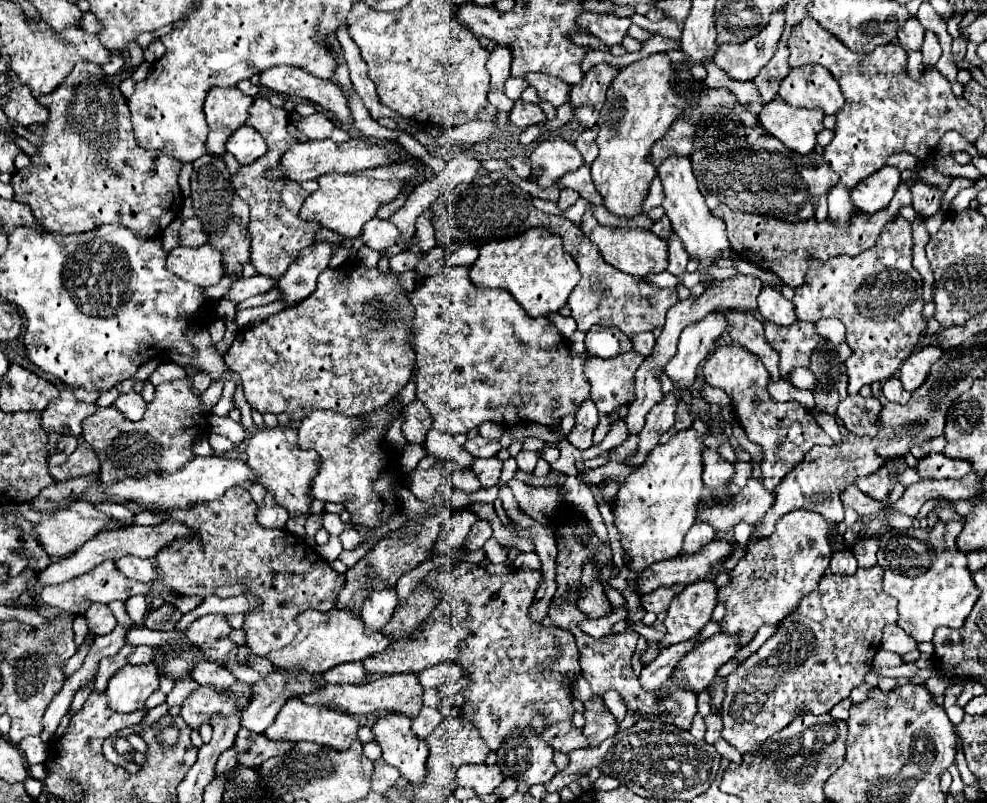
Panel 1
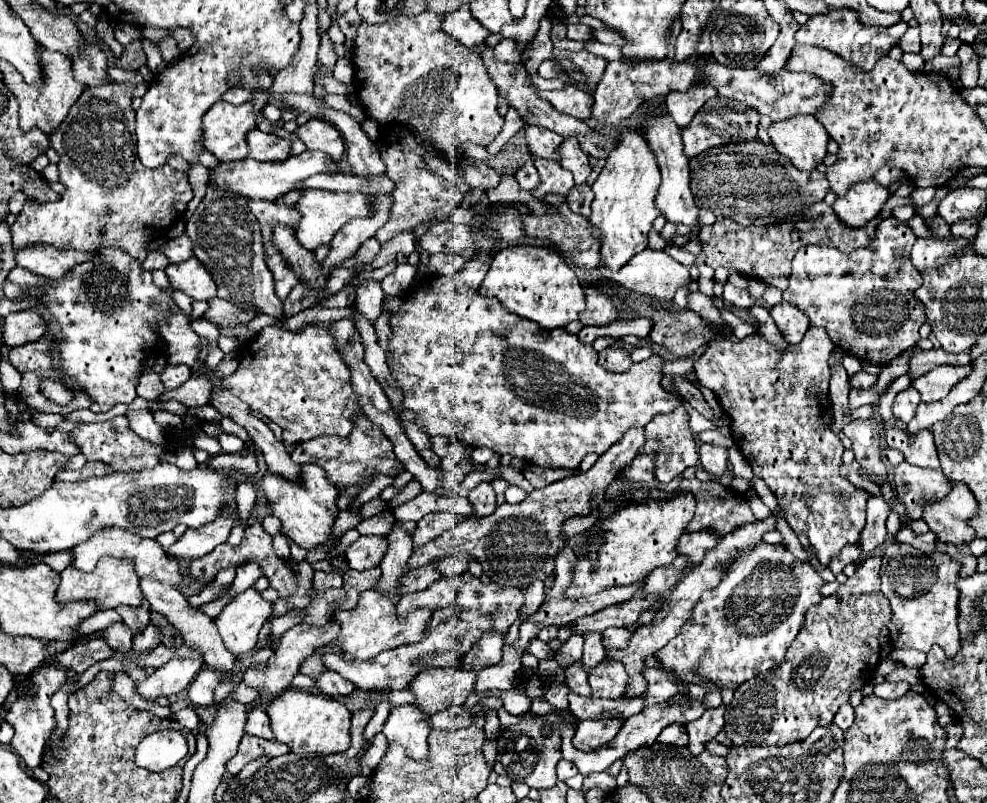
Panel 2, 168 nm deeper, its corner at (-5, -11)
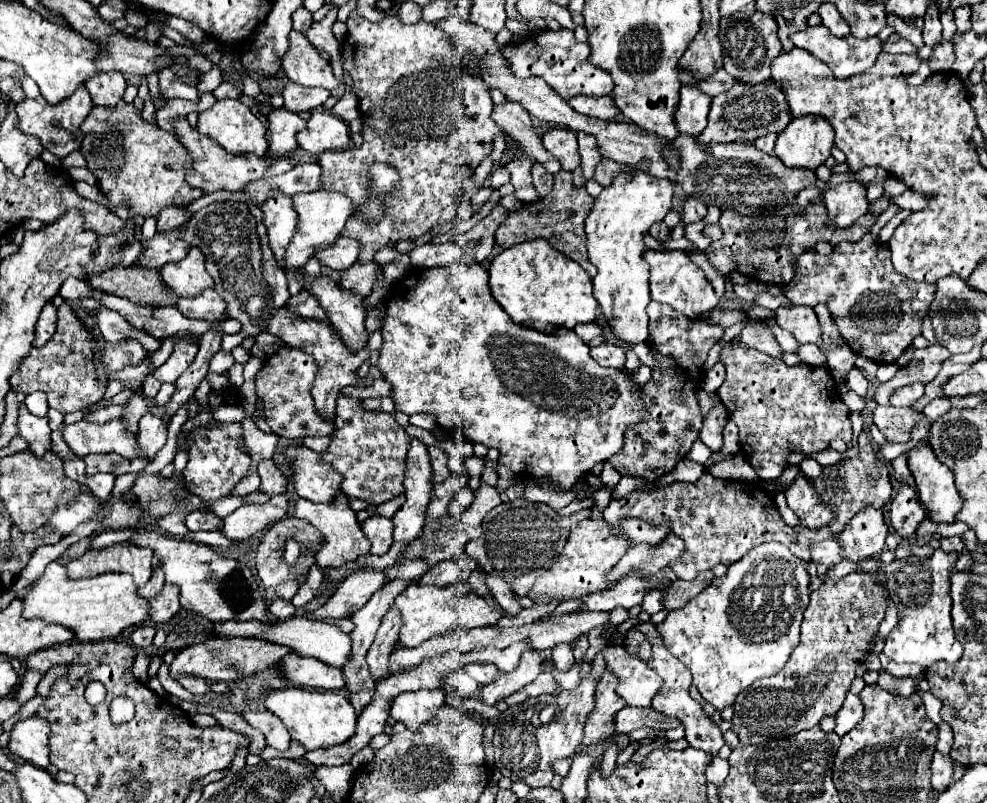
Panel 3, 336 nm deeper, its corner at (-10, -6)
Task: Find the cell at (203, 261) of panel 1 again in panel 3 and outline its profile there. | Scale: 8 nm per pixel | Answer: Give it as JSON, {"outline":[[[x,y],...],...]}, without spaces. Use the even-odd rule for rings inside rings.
{"outline":[[[192,248],[180,262],[162,266],[162,278],[178,296],[190,298],[202,294],[206,288],[214,288],[212,276],[204,266],[204,254],[200,248]]]}

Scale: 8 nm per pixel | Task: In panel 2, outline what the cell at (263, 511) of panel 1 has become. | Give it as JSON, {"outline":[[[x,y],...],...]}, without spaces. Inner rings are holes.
{"outline":[[[275,535],[275,537],[273,537],[273,547],[275,547],[275,553],[277,553],[281,559],[289,559],[289,557],[291,557],[285,535]]]}

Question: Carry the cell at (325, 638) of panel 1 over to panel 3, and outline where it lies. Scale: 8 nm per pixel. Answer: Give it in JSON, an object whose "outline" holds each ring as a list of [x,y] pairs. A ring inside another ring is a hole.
{"outline":[[[460,582],[460,586],[444,586],[444,590],[440,590],[436,586],[420,588],[416,584],[412,584],[400,596],[396,596],[396,600],[390,604],[390,610],[400,612],[400,616],[402,616],[402,628],[400,628],[398,640],[394,642],[394,646],[402,646],[402,648],[414,648],[420,642],[424,642],[432,636],[452,632],[454,628],[494,626],[502,616],[508,614],[500,606],[492,608],[490,604],[486,604],[486,600],[482,596],[474,594],[466,582]]]}

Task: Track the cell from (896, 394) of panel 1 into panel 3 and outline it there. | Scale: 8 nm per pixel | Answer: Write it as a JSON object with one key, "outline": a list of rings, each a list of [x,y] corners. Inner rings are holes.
{"outline":[[[910,384],[910,386],[904,386],[904,388],[898,388],[894,394],[892,394],[892,404],[894,406],[914,406],[924,394],[924,384]]]}

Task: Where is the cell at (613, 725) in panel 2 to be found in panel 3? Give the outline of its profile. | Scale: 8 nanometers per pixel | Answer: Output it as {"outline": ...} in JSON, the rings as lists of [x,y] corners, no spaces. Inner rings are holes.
{"outline":[[[632,706],[622,708],[614,718],[616,734],[626,734],[630,730],[644,728],[644,726],[656,728],[656,730],[670,730],[670,728],[680,726],[680,722],[678,722],[678,718],[664,716],[652,708],[632,708]]]}

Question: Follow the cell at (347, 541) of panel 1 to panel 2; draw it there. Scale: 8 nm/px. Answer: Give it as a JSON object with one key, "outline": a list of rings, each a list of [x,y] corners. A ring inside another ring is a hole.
{"outline":[[[361,535],[345,549],[345,559],[351,569],[363,571],[379,565],[387,549],[387,539],[381,535]]]}

